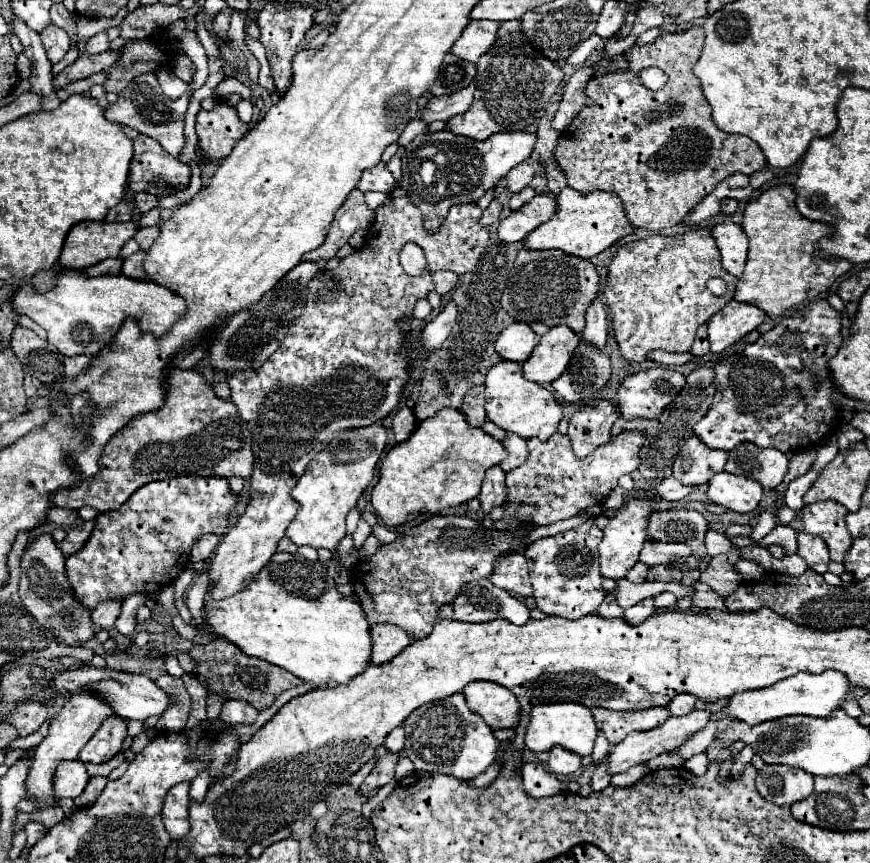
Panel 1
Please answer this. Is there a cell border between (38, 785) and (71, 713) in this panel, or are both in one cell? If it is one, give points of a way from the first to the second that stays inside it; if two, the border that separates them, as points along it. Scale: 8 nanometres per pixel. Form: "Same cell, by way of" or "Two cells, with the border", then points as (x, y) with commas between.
Same cell, by way of (55, 750)

